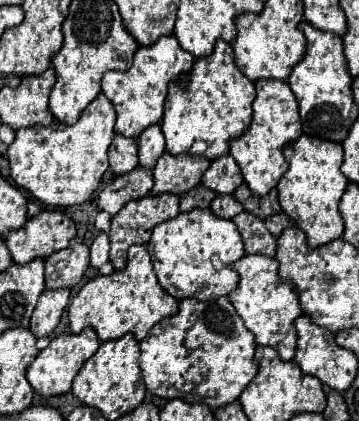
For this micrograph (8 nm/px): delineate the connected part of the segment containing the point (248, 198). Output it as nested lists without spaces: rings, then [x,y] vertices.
[[[241,183],[233,197],[243,205],[245,211],[249,211],[249,213],[253,213],[255,217],[261,217],[261,219],[265,219],[265,217],[269,217],[269,215],[273,215],[281,209],[279,203],[277,203],[277,189],[271,189],[265,197],[255,197],[247,189],[247,185]]]

